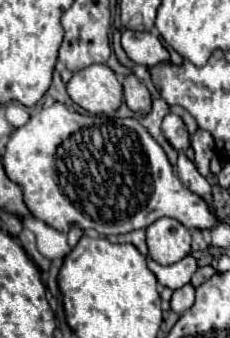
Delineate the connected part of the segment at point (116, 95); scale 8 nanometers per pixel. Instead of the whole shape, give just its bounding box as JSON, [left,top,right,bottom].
[65,65,123,115]

